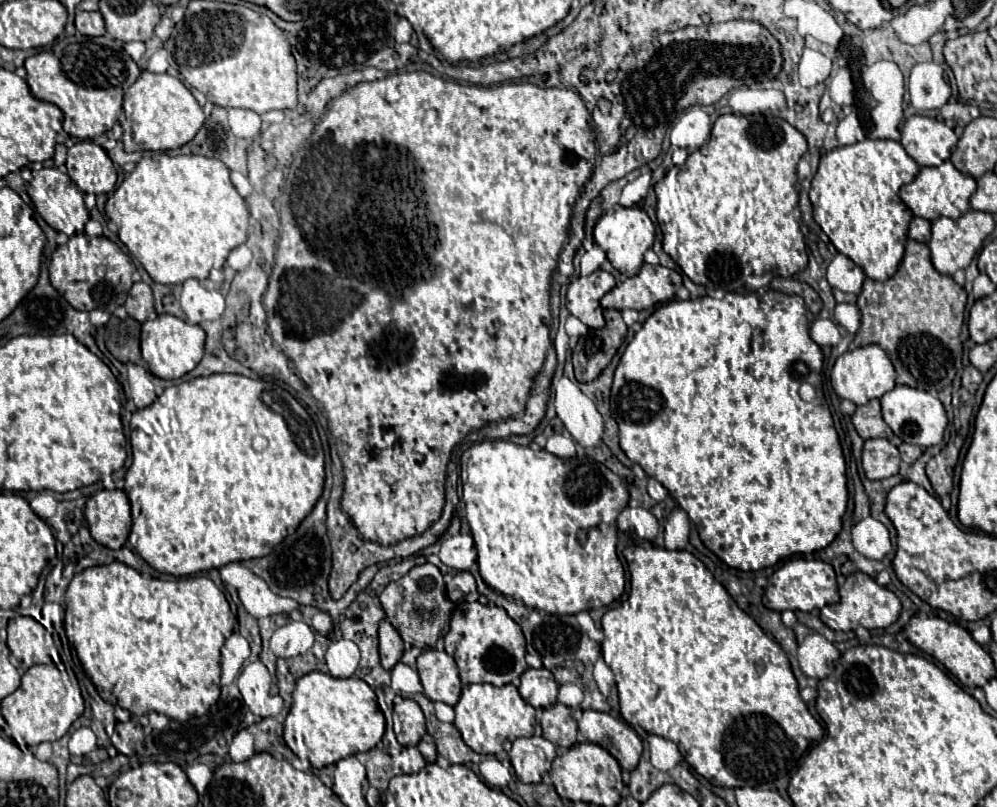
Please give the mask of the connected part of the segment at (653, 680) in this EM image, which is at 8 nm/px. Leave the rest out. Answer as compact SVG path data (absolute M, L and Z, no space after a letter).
M625 547L623 555L627 559L627 567L629 567L629 575L631 575L631 591L629 591L629 609L611 609L603 615L603 625L605 625L605 639L601 643L601 653L605 663L611 667L613 675L615 675L615 683L617 683L617 693L619 693L619 707L621 707L621 715L629 725L641 727L647 733L655 733L663 739L673 741L679 751L683 753L685 761L705 779L709 781L717 781L717 787L743 787L743 785L751 785L751 787L763 787L763 785L771 785L781 777L791 775L801 759L803 753L809 749L809 745L813 741L819 741L823 737L823 727L819 725L819 721L809 713L807 705L803 703L801 695L799 695L799 685L797 679L791 671L789 659L783 653L783 649L779 647L779 643L771 637L765 635L765 631L747 615L739 609L739 605L733 601L733 597L727 593L727 589L715 581L715 577L711 575L711 571L689 551L669 551L663 547Z

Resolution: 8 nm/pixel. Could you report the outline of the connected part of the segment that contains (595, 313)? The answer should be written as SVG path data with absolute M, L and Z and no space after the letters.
M595 271L587 277L579 277L575 281L571 281L569 289L567 289L567 309L571 315L575 315L577 319L581 319L587 327L593 327L593 329L601 329L605 325L605 319L603 319L603 309L599 305L601 297L611 291L615 287L615 277L607 271Z

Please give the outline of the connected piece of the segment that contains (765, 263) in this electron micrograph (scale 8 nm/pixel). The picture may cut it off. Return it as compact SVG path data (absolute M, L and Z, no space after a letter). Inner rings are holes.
M721 115L711 129L709 143L693 151L685 165L669 169L667 175L655 183L663 251L677 261L691 281L727 293L749 293L769 285L773 277L793 277L803 271L807 267L807 251L797 222L797 163L805 151L805 137L785 119Z

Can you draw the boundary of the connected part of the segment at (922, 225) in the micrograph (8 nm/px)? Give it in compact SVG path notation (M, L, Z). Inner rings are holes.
M915 217L909 225L909 239L929 243L929 239L931 239L931 221Z

